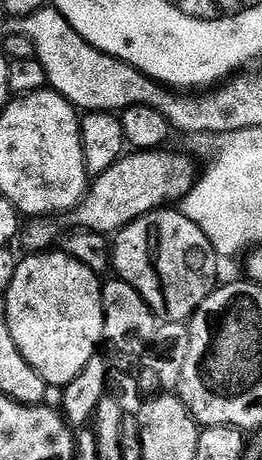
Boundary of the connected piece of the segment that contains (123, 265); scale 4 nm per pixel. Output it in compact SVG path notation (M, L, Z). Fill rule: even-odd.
M162 206L138 220L132 220L111 240L111 268L147 302L161 322L185 322L199 305L219 286L217 280L219 257L215 246L185 216L173 206Z

